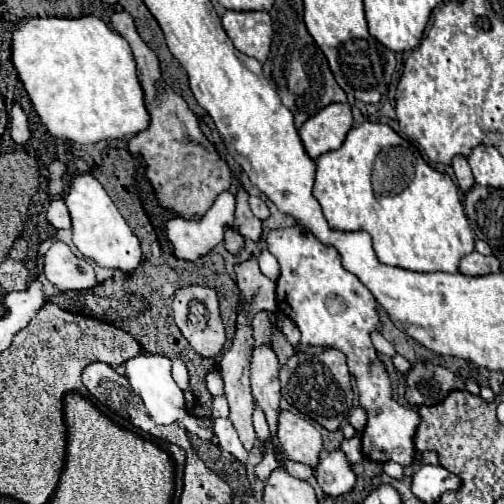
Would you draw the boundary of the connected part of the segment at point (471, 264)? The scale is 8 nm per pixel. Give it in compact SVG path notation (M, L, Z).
M477 251L465 255L461 259L459 271L469 277L479 277L479 275L489 275L489 273L499 273L499 259L497 257L485 257Z

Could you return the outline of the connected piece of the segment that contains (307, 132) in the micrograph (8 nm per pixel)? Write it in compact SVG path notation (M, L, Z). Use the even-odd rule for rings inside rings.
M347 103L327 105L325 109L321 109L321 113L313 115L299 129L299 137L305 147L305 153L311 159L317 159L327 151L339 149L351 125L353 125L353 115Z

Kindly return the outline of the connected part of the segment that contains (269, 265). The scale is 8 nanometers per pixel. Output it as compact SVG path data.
M261 251L261 255L257 257L259 259L259 267L261 267L261 273L265 275L265 277L279 277L280 268L279 263L277 263L277 259L269 253L269 251Z

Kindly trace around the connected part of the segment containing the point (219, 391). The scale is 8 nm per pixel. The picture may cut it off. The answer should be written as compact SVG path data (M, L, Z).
M211 371L207 375L207 389L213 396L221 396L224 393L224 382L219 375L219 371Z

